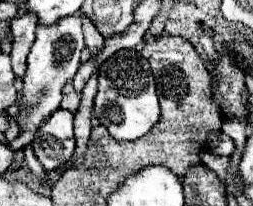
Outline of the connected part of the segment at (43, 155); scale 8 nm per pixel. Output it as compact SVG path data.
M57 109L37 131L31 147L39 163L53 171L53 145L63 145L63 137L73 137L73 115L65 109Z

